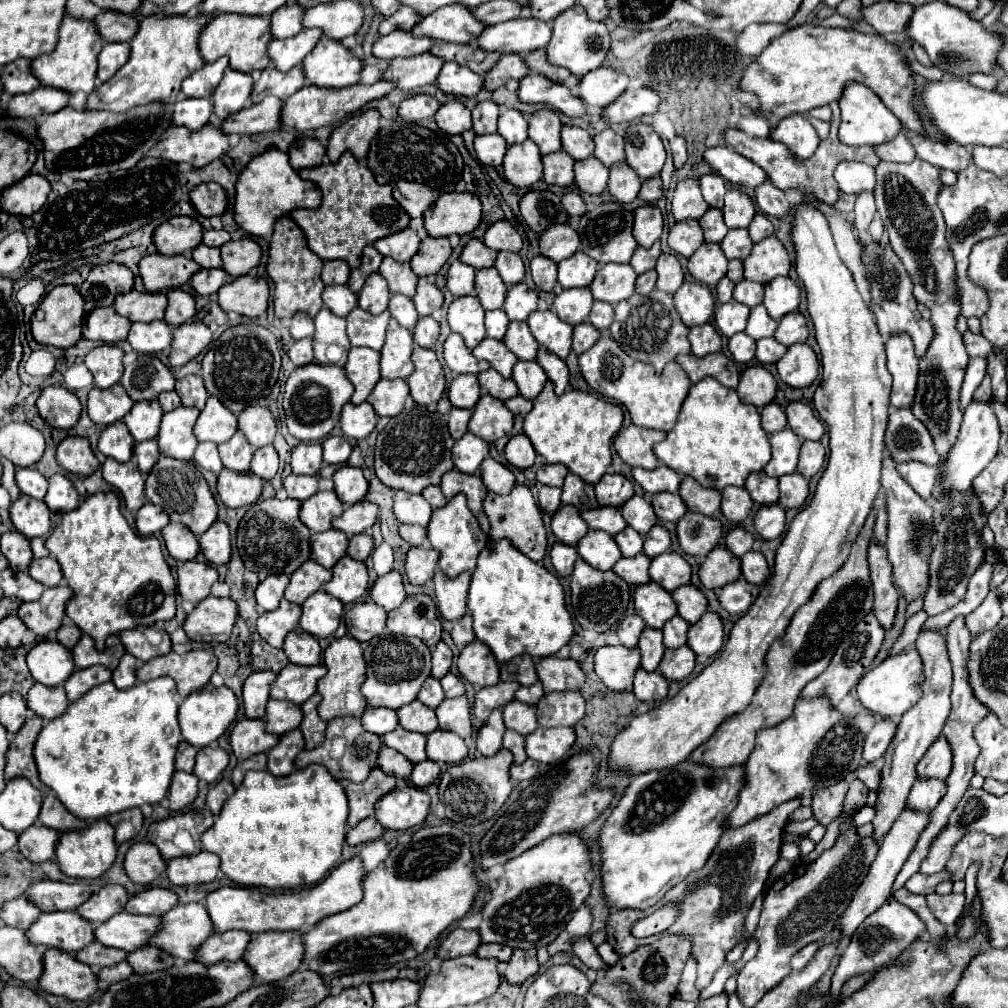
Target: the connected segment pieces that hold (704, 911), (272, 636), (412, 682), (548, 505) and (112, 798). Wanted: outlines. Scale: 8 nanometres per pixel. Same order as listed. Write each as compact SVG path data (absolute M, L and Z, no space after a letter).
M790 800L774 808L772 812L748 822L742 828L726 830L722 834L722 840L718 842L718 848L710 854L706 866L698 872L692 872L686 880L682 880L672 890L668 890L666 896L658 904L650 906L648 910L644 912L622 910L610 914L606 922L606 936L614 952L624 956L636 950L640 946L640 940L632 936L630 932L632 924L672 902L678 906L678 918L664 934L682 934L692 938L690 954L696 958L698 964L696 988L702 990L704 986L708 986L714 972L724 964L728 950L732 950L742 940L746 912L750 910L752 900L762 892L768 872L774 866L774 842L782 842L782 830L788 822L788 814L798 804L800 804L798 800Z
M282 600L280 606L272 612L264 612L258 618L258 634L274 648L282 648L284 638L292 632L300 622L302 608L288 600Z
M382 632L366 644L364 658L368 662L368 674L362 684L362 694L370 706L398 710L416 700L424 680L430 676L430 650L418 638Z
M542 486L540 492L538 492L538 502L540 502L540 508L548 514L554 514L558 508L560 508L560 494L562 494L562 488L552 488L552 486Z
M168 676L144 684L140 682L126 690L118 690L112 682L92 688L80 700L72 702L66 714L50 720L42 728L34 746L40 780L82 820L98 820L134 806L158 804L168 794L174 774L174 756L180 742L176 694L176 684Z

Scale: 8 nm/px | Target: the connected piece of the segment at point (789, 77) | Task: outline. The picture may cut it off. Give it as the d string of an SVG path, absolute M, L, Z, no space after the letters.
M812 24L788 28L784 34L770 40L770 44L748 64L740 80L740 90L756 94L760 100L758 116L762 116L770 130L774 130L776 124L786 116L808 112L838 100L848 82L860 82L868 86L908 130L924 134L920 118L912 110L910 102L914 86L906 56L898 46L886 42L884 36L876 32L824 28Z

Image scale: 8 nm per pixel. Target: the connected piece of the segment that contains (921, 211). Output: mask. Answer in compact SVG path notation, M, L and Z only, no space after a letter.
M914 160L910 164L880 162L876 166L876 206L884 222L884 230L890 244L902 264L906 266L912 282L914 296L930 310L930 322L934 326L934 340L924 358L920 358L918 388L912 404L914 416L926 424L934 436L936 448L944 458L958 438L962 410L958 406L958 396L968 366L968 354L962 344L962 334L956 330L956 320L960 316L958 308L958 284L954 284L954 258L950 256L950 246L946 244L946 222L936 204L936 196L942 188L940 168Z

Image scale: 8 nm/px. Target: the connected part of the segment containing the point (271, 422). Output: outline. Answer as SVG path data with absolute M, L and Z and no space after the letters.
M250 406L238 414L238 428L244 432L252 448L262 448L274 442L276 420L268 408Z

